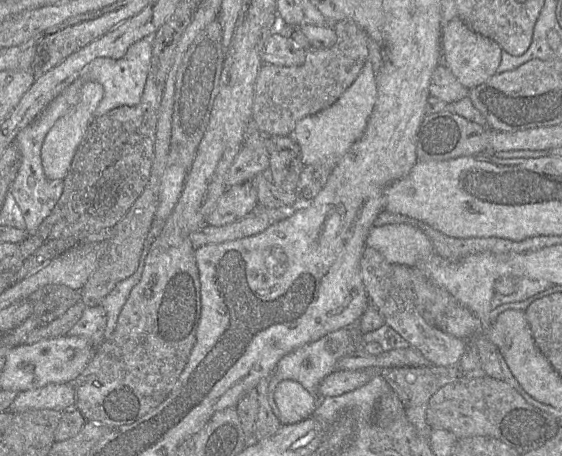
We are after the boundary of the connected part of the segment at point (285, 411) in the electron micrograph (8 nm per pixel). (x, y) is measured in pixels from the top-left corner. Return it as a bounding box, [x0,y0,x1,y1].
[270,380,318,425]

